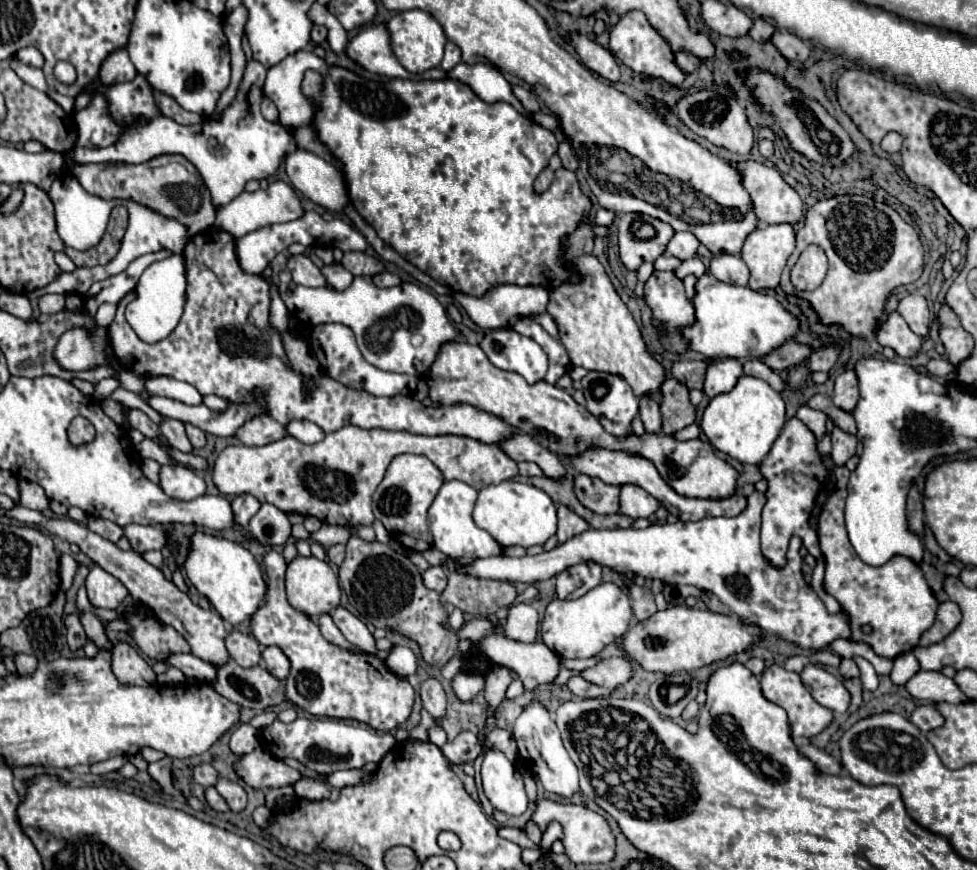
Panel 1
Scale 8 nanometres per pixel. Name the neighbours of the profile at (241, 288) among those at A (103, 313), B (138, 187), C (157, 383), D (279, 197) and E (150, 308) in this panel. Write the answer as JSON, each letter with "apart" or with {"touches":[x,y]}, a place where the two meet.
{"A":{"touches":[113,317]},"B":{"touches":[201,231]},"C":{"touches":[179,380]},"D":{"touches":[225,230]},"E":{"touches":[179,317]}}

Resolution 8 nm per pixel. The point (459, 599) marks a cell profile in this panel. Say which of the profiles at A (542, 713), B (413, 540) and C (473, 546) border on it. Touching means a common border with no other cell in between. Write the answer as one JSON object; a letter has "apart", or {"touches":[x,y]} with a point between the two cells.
{"A":"apart","B":"apart","C":"apart"}

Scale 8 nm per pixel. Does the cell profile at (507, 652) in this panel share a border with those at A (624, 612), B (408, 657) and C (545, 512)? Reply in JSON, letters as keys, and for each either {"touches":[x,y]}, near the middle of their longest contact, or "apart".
{"A":{"touches":[548,648]},"B":"apart","C":"apart"}

